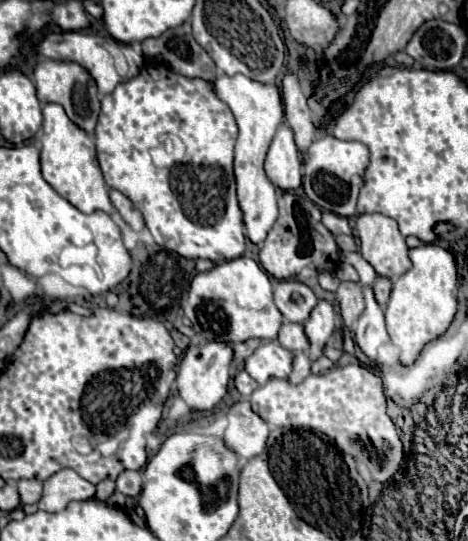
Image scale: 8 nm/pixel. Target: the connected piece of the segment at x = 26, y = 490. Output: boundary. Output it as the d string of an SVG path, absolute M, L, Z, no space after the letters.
M21 479L17 483L17 489L19 489L19 495L21 495L21 503L37 503L41 499L43 483L31 481L31 479Z

